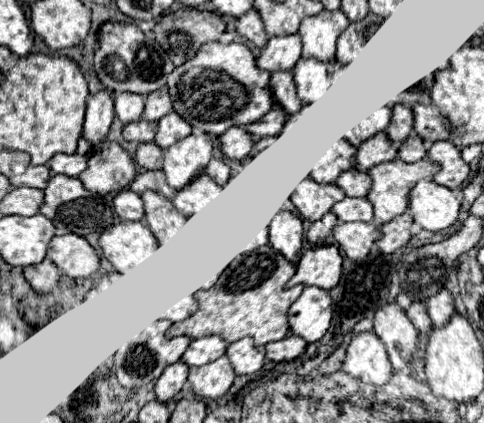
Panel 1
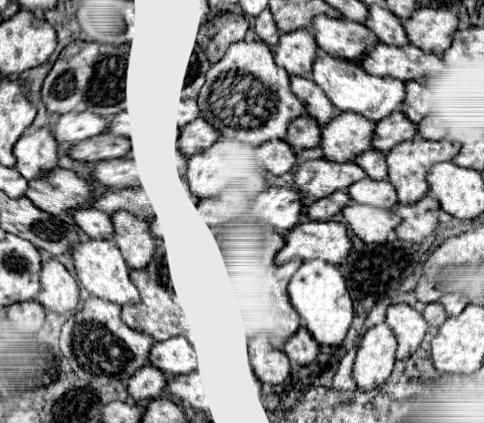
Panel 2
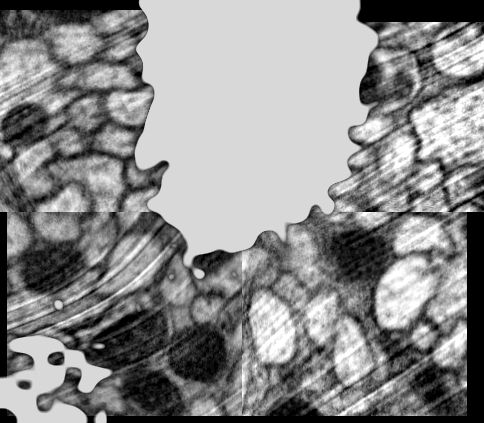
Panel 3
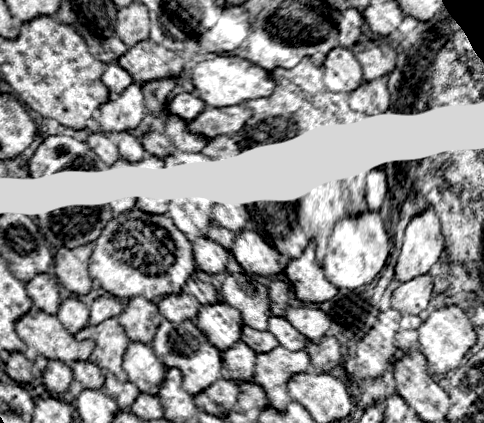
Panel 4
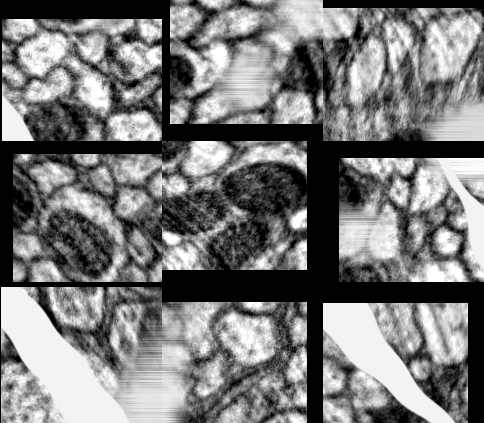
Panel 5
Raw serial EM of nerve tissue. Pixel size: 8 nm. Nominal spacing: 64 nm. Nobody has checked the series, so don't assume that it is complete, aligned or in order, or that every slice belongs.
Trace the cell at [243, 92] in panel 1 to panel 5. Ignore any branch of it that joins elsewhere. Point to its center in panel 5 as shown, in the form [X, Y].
[85, 239]

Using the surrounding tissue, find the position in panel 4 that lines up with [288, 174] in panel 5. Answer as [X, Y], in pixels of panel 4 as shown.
[299, 39]

